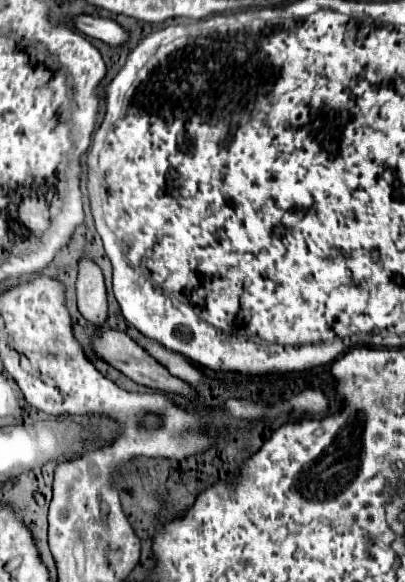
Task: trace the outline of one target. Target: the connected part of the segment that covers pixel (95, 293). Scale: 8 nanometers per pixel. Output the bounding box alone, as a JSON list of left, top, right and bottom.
[77,257,107,331]

